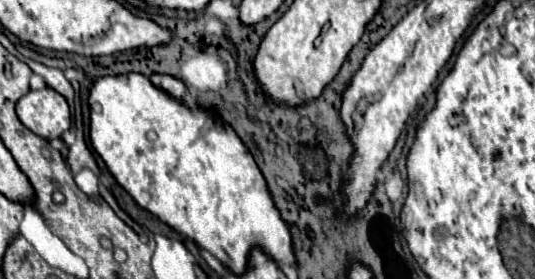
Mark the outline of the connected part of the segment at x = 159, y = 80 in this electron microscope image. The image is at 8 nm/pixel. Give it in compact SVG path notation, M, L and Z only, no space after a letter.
M155 73L155 75L151 75L149 77L149 81L155 85L155 87L159 87L161 91L165 91L167 95L171 95L171 97L175 97L175 99L185 99L185 85L179 81L179 79L175 79L175 77L169 77L169 75L159 75L159 73Z

